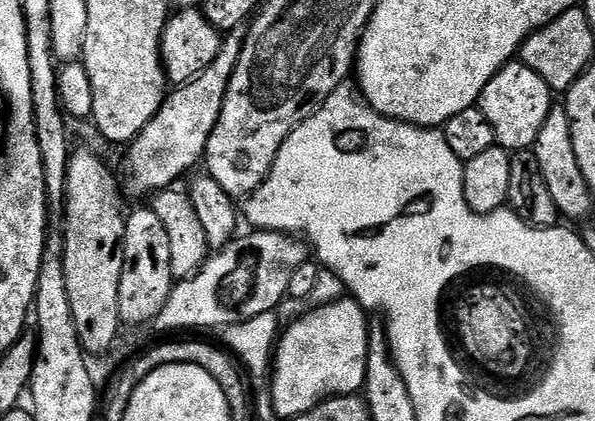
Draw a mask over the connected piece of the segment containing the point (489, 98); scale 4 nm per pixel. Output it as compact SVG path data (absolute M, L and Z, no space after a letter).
M522 62L508 64L501 72L494 74L482 90L478 107L486 114L486 122L490 122L490 130L494 130L496 143L515 154L531 149L538 138L538 130L542 130L542 122L546 122L546 114L554 106L554 93L530 66Z

